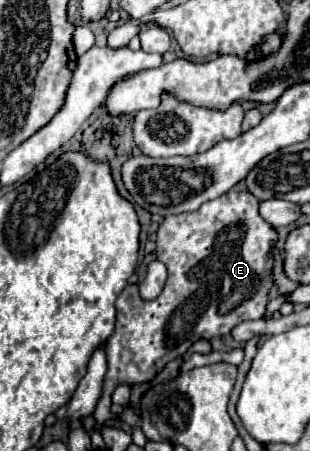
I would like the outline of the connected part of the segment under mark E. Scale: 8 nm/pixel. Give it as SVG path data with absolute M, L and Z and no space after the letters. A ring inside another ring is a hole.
M230 190L230 192L222 194L220 198L216 198L216 200L210 200L210 202L206 202L206 204L202 204L196 212L174 214L174 216L166 216L166 218L164 218L162 226L158 228L156 254L158 254L158 260L164 262L166 268L168 268L168 280L166 280L166 284L164 284L160 296L154 298L154 300L142 300L140 294L138 294L138 286L136 286L136 284L128 284L128 286L120 292L120 296L118 296L118 302L116 302L116 330L114 330L114 334L108 338L106 348L104 348L104 350L106 350L106 358L108 358L108 372L106 372L106 376L104 376L102 396L100 396L100 400L98 400L98 404L96 404L96 410L94 410L94 418L96 418L98 424L104 424L104 422L110 418L112 392L114 392L116 386L120 386L120 384L132 386L132 384L150 382L152 378L156 378L156 374L162 372L162 368L164 368L168 362L172 362L172 360L184 356L186 350L188 350L194 342L198 342L198 340L212 340L214 336L226 336L226 334L230 334L230 328L234 328L236 324L246 322L246 320L260 320L260 318L264 316L264 312L266 312L266 302L268 302L268 292L270 292L270 288L272 288L272 246L276 244L276 238L278 238L276 230L274 230L268 222L264 222L264 218L258 214L258 200L256 200L250 192L234 192L234 190Z

